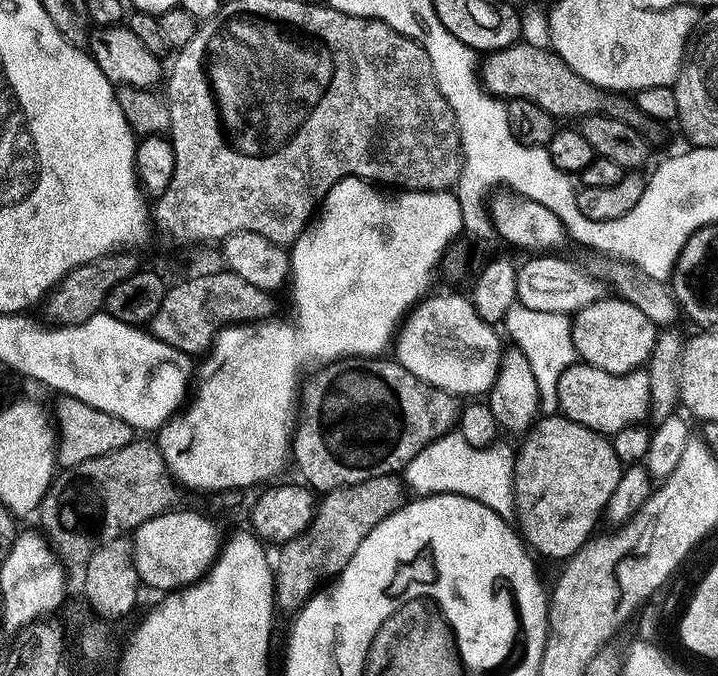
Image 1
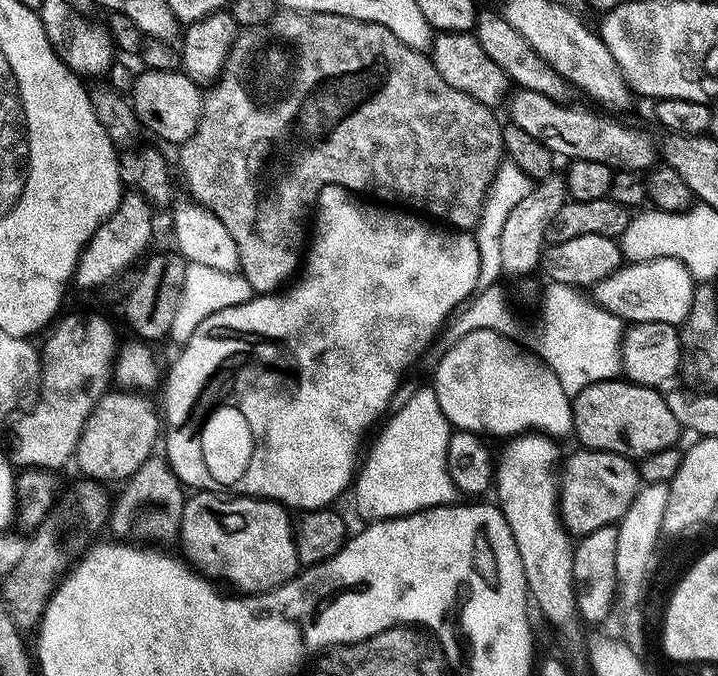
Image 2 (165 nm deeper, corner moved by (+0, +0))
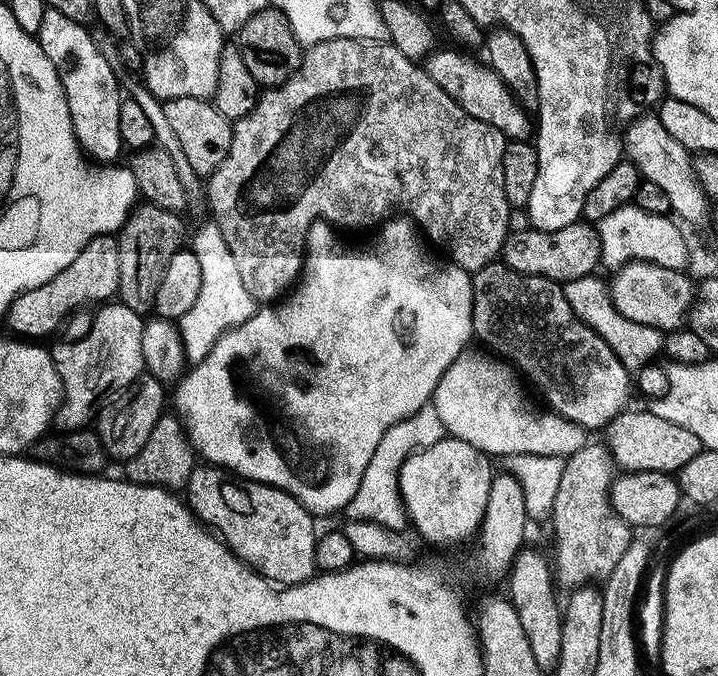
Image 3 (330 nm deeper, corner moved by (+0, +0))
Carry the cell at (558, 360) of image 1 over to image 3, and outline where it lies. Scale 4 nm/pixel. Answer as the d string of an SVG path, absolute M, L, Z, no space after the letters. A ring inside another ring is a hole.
M597 275L583 276L572 279L563 285L567 301L570 302L571 309L578 314L584 324L590 326L599 334L603 340L614 350L616 357L623 362L624 368L630 372L639 370L644 364L651 363L657 353L663 351L665 335L661 330L636 324L628 318L624 318L613 305L611 293L607 283L598 279Z

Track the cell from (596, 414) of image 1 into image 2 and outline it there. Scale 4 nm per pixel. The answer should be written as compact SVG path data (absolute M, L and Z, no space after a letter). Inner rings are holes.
M627 378L596 381L586 386L572 401L572 432L583 447L626 456L633 462L673 447L682 436L678 418L670 414L663 391L634 384Z

